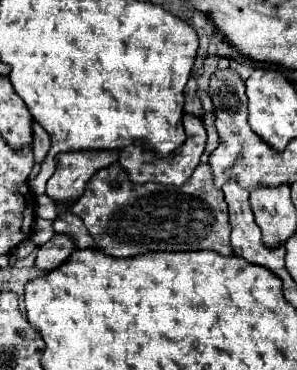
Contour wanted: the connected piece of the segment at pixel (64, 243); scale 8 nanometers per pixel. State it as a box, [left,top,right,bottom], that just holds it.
[35,235,75,271]

